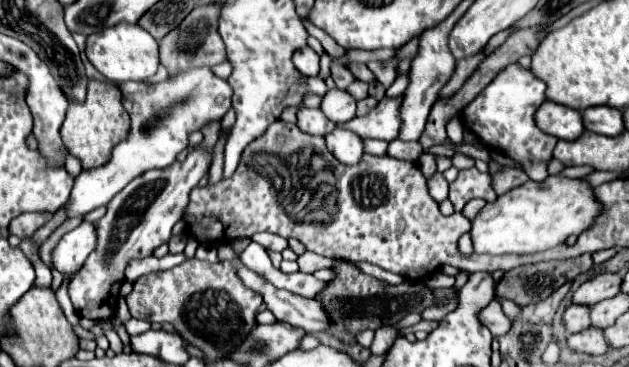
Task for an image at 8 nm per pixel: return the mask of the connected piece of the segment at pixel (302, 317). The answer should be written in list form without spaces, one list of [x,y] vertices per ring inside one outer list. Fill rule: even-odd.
[[[234,258],[232,264],[236,266],[238,276],[242,278],[242,282],[248,288],[252,288],[252,290],[256,290],[264,296],[264,302],[266,302],[268,310],[278,320],[288,322],[288,324],[298,326],[298,328],[304,328],[306,332],[326,332],[328,330],[330,320],[328,320],[328,314],[324,312],[320,302],[274,288],[272,284],[264,282],[256,272],[242,266],[240,258]]]

